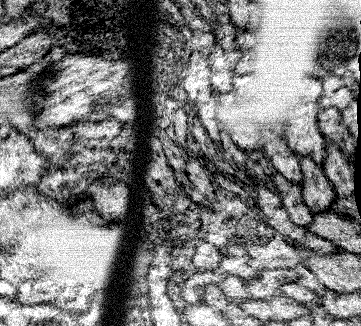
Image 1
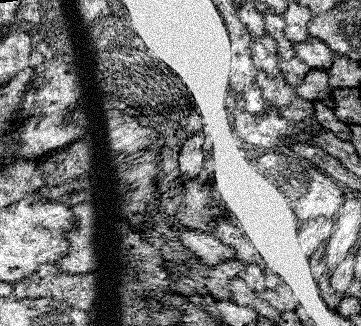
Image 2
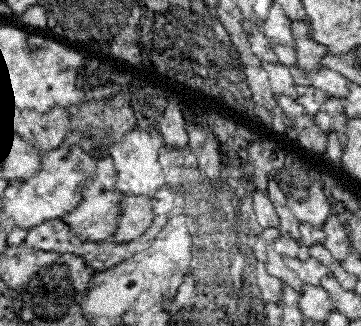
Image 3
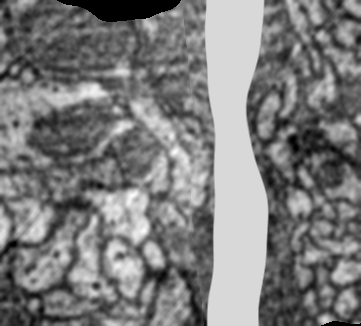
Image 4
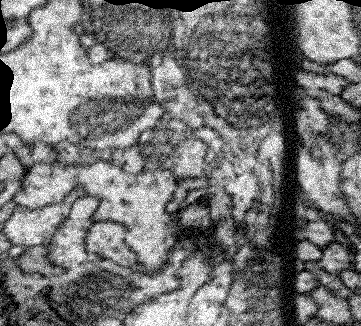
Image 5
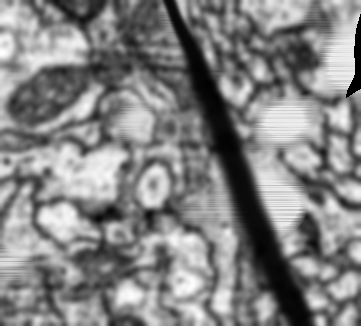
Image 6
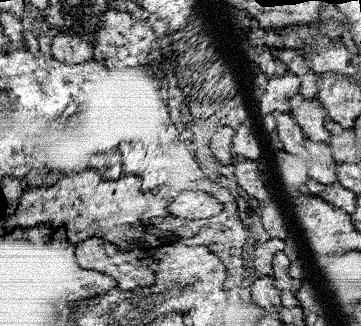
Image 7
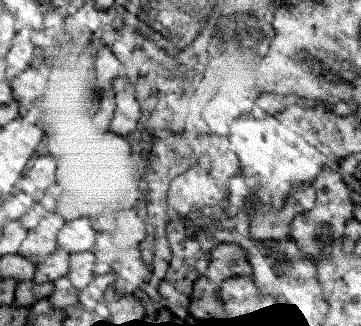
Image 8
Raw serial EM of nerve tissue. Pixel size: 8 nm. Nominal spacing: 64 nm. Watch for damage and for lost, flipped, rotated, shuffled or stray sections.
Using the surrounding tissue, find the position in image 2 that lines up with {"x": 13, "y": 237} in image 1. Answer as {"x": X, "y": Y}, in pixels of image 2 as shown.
{"x": 13, "y": 241}

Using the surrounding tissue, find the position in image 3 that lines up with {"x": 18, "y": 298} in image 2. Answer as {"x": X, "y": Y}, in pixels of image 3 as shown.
{"x": 26, "y": 249}

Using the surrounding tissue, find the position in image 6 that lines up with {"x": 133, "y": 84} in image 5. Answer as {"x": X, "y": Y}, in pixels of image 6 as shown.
{"x": 78, "y": 53}

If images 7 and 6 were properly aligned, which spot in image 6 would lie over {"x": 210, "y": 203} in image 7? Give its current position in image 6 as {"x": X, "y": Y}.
{"x": 161, "y": 188}

